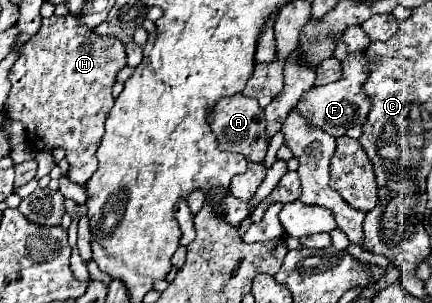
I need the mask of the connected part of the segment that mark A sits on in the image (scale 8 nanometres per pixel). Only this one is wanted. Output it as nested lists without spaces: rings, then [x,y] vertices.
[[[234,94],[234,96],[226,96],[220,98],[208,112],[206,112],[208,124],[216,136],[218,142],[218,150],[226,150],[226,152],[238,152],[246,158],[250,158],[252,162],[262,162],[266,156],[266,148],[268,148],[268,140],[264,134],[264,110],[258,106],[258,102],[254,98],[246,98],[242,94]]]

